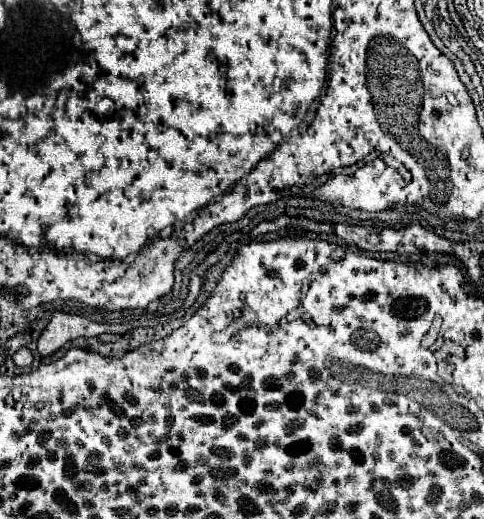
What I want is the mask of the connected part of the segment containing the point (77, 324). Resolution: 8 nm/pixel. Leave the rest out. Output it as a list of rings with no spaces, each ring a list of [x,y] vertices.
[[[55,311],[51,315],[51,321],[43,329],[39,337],[39,355],[47,357],[61,349],[65,343],[83,337],[83,335],[101,335],[101,333],[115,333],[115,325],[105,325],[105,323],[95,323],[83,315],[71,315],[71,313],[61,313]]]

